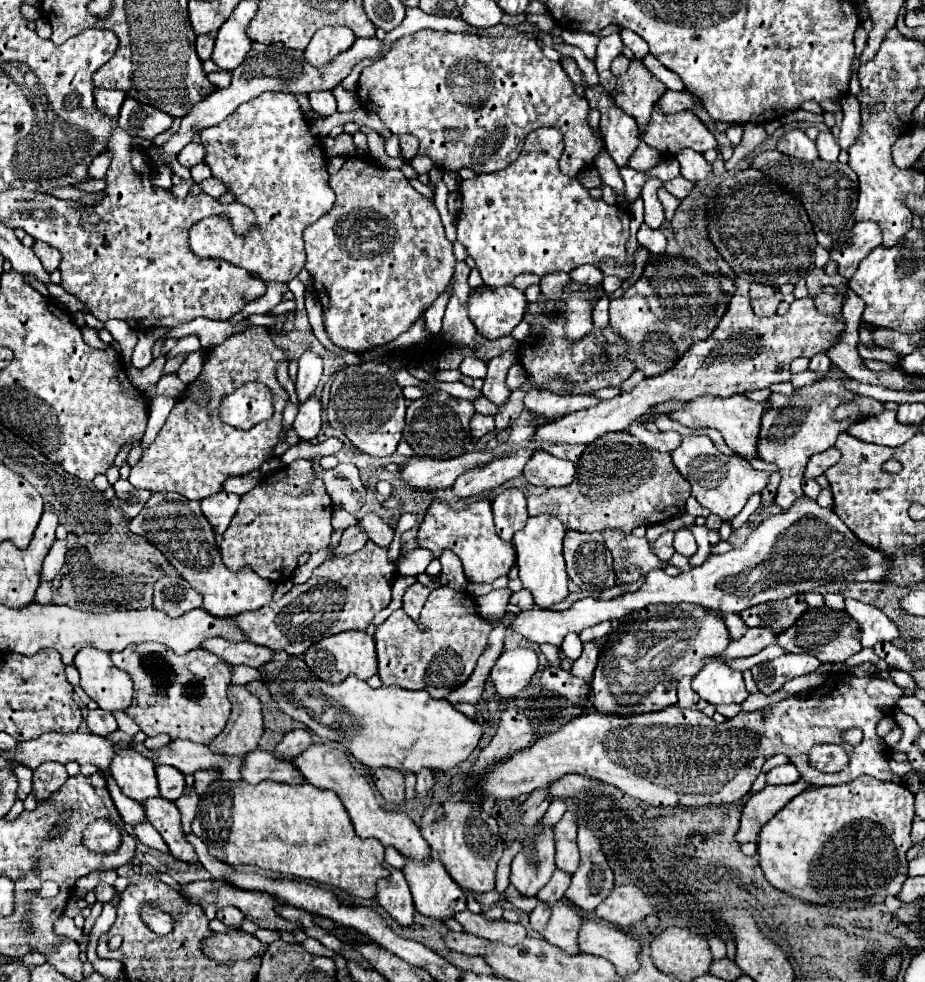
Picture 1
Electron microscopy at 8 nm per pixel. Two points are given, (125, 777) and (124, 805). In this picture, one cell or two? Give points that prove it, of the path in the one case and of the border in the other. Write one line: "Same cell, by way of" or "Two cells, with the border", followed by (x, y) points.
Two cells, with the border (109, 770), (110, 775), (116, 781), (116, 785), (120, 787), (122, 793), (143, 805)

